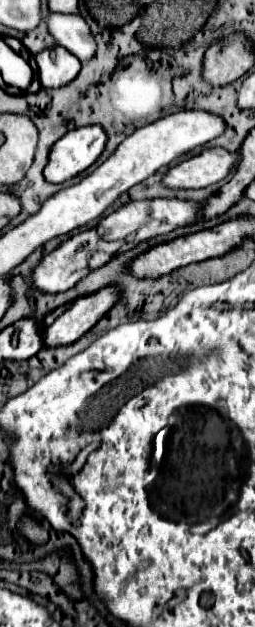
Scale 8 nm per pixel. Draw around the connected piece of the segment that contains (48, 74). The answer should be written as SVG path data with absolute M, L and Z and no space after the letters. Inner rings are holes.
M63 47L45 49L35 59L39 67L39 81L43 87L63 87L71 83L81 69L79 59Z

